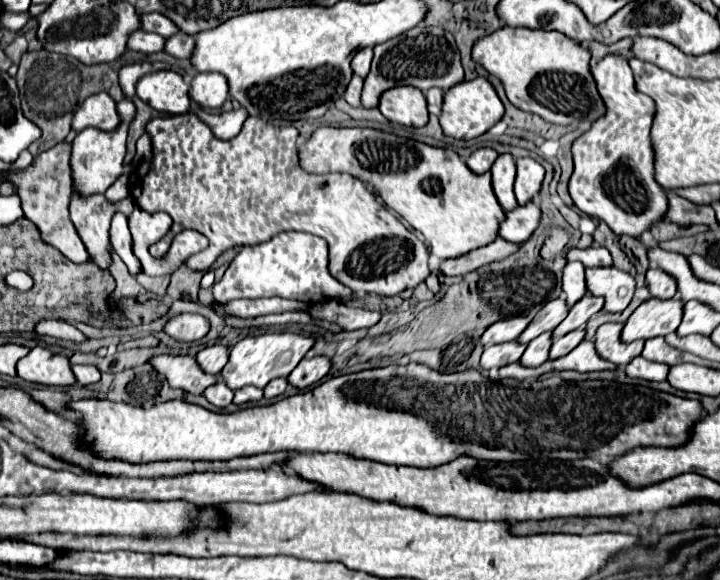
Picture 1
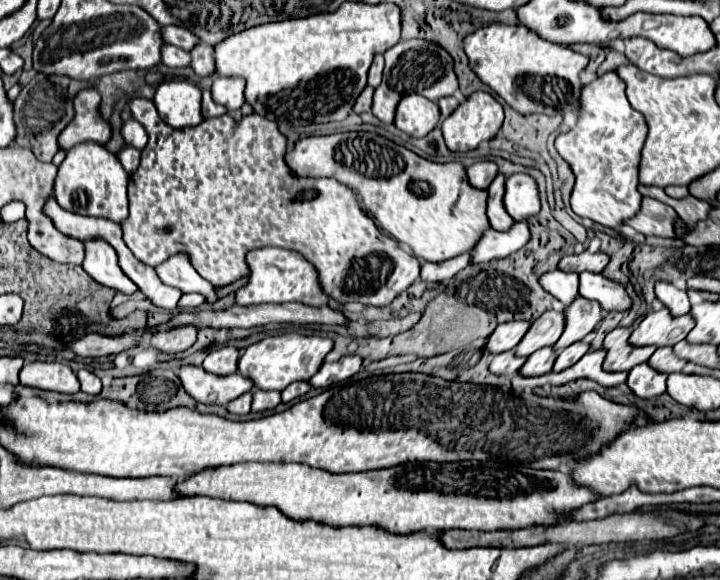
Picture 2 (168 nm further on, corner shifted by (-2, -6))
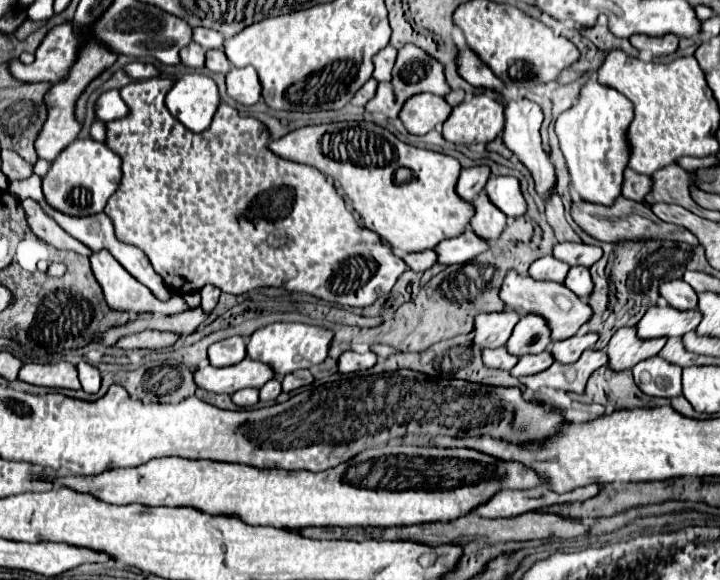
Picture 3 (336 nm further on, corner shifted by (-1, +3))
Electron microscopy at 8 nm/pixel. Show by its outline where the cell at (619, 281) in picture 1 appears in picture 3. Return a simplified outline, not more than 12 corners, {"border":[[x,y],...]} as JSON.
{"border":[[571,267],[563,285],[587,301],[593,281],[587,267]]}

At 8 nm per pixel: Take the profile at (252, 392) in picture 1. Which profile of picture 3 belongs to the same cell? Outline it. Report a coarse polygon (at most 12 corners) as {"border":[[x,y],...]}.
{"border":[[271,379],[261,387],[261,401],[275,401],[281,381]]}

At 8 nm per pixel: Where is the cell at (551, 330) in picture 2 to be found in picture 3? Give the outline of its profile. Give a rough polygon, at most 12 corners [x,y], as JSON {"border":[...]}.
{"border":[[525,315],[505,349],[515,357],[545,351],[551,337],[547,323]]}

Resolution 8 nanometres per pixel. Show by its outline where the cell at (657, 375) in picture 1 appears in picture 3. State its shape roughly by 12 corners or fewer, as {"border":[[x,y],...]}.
{"border":[[661,357],[633,367],[635,383],[651,397],[679,397],[681,367]]}

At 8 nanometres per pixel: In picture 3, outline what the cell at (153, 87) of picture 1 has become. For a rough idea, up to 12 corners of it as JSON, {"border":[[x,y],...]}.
{"border":[[183,75],[165,99],[189,131],[209,129],[221,103],[207,75]]}

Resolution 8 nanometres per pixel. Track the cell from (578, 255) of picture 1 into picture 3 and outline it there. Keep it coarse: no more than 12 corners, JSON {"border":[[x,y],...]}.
{"border":[[557,243],[553,257],[591,267],[603,251],[597,245]]}

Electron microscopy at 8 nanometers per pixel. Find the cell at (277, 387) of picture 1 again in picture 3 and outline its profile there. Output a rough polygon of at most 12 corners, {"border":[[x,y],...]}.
{"border":[[305,369],[283,377],[283,391],[311,385],[313,375]]}

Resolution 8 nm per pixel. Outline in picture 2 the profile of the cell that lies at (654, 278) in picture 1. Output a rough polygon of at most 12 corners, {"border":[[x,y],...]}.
{"border":[[656,282],[656,298],[674,316],[690,310],[686,290]]}

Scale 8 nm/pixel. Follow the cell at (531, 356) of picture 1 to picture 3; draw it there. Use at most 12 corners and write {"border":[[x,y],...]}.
{"border":[[549,351],[525,355],[509,371],[513,377],[535,375],[553,365]]}

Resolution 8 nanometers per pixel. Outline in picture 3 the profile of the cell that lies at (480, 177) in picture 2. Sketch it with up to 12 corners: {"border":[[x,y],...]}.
{"border":[[489,167],[463,169],[457,195],[473,201],[489,179]]}

